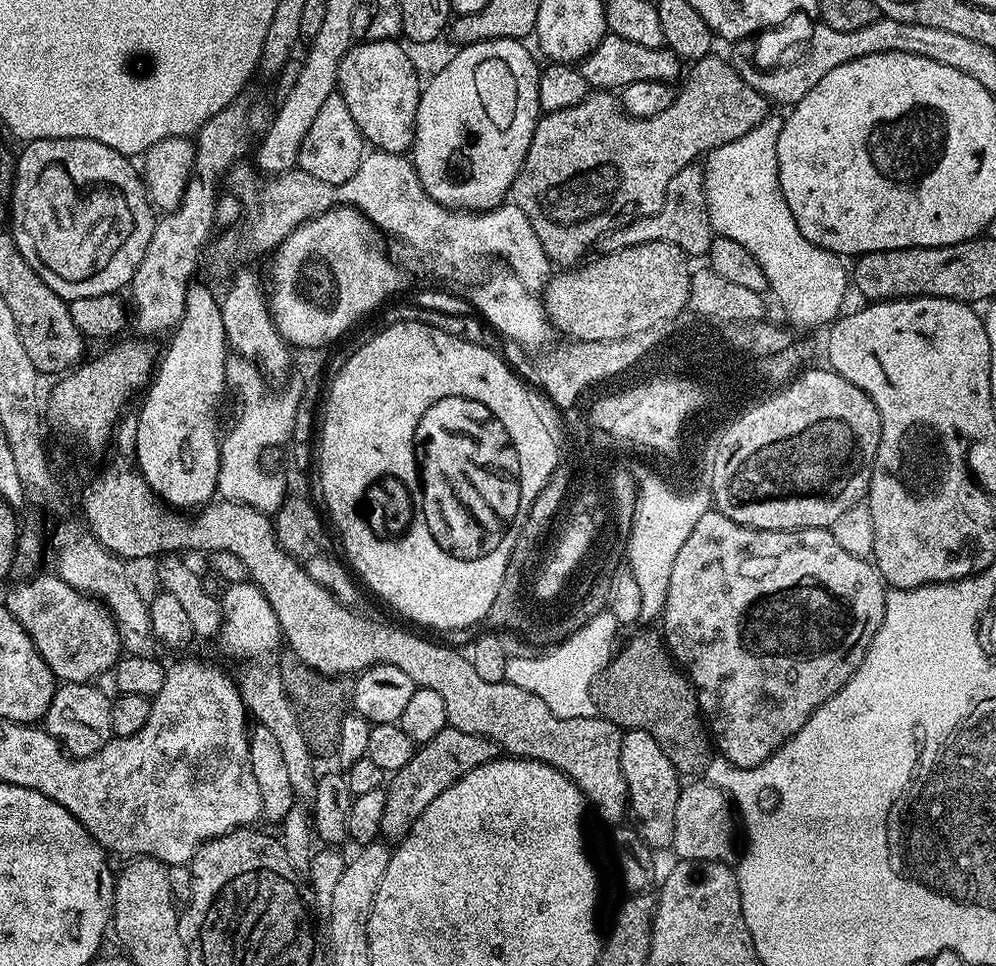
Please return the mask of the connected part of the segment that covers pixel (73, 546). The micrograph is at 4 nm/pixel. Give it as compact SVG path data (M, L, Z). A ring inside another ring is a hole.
M79 519L76 520L64 520L52 532L52 552L56 555L55 575L59 576L62 582L68 583L73 590L80 592L83 596L89 596L93 600L100 601L108 609L113 622L116 624L117 634L120 635L120 642L125 653L134 656L151 653L154 637L148 614L149 601L140 597L138 591L130 586L130 581L126 578L124 561L104 549L87 527Z

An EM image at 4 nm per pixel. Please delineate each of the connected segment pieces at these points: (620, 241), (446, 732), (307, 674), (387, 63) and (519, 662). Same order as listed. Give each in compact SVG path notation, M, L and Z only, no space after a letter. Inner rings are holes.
M699 163L687 164L674 178L670 178L666 196L662 206L654 214L638 218L626 226L603 236L598 242L601 253L622 250L630 246L638 246L646 242L670 242L678 246L690 258L707 257L710 250L710 242L714 233L708 203L706 202L706 190L704 189L704 169Z
M451 726L434 734L434 738L430 738L430 742L417 747L410 762L406 762L406 766L402 766L402 770L398 770L391 777L392 785L390 785L390 780L386 788L386 810L382 814L380 836L389 845L399 844L406 838L406 834L410 834L422 810L426 810L426 806L430 806L430 802L434 802L434 798L438 798L442 790L446 790L451 784L461 780L466 773L480 764L497 759L497 756L498 745L484 736L466 734Z
M286 650L282 654L280 660L276 662L276 667L282 678L283 688L292 698L300 728L307 738L308 748L314 754L335 753L338 738L341 737L342 722L350 710L350 697L355 679L353 677L340 679L323 675L312 667L306 666L292 652Z
M396 40L356 42L349 48L338 66L338 95L346 102L350 118L358 126L361 136L373 149L381 152L407 153L416 137L416 111L422 91L422 80L416 77L416 68L406 49Z
M607 610L599 612L565 640L541 651L544 652L541 656L533 654L530 657L507 657L505 681L514 686L522 686L522 690L530 690L530 694L538 694L538 698L542 698L542 702L550 706L555 716L590 718L597 715L592 685L596 675L612 660L617 647L616 631L618 625L614 614Z

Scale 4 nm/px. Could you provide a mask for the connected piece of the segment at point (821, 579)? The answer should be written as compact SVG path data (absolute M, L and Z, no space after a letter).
M704 512L694 525L694 530L690 530L690 538L686 538L682 550L678 550L678 558L674 558L674 570L670 570L670 586L666 590L662 613L662 635L672 659L683 669L696 690L700 715L710 733L715 751L736 768L753 768L766 762L766 758L775 754L794 733L802 730L814 710L818 710L818 706L842 690L854 670L858 670L874 634L882 626L885 595L886 585L875 567L868 560L854 558L854 554L842 550L827 528L807 528L793 532L758 530L730 522L730 518L721 512Z

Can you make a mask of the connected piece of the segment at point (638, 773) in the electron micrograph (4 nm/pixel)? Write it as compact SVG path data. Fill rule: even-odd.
M627 729L622 738L622 750L620 751L620 765L622 766L622 778L626 778L626 790L628 791L628 812L631 823L637 834L648 843L649 848L659 850L671 849L674 842L674 810L678 810L678 798L682 787L681 773L662 754L662 746L646 734L646 730Z

